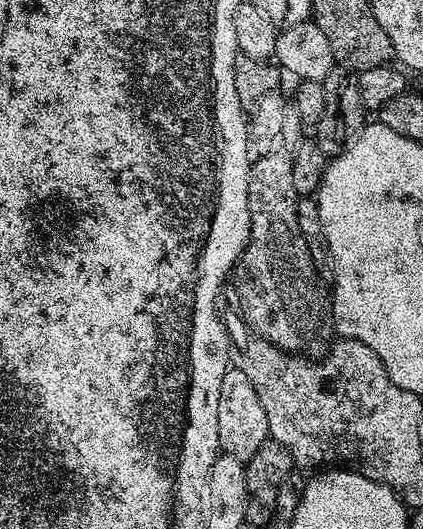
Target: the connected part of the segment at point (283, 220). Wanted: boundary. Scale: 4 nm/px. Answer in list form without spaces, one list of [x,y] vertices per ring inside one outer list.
[[[286,119],[282,135],[282,144],[286,146],[269,152],[267,156],[258,156],[251,163],[248,178],[250,237],[234,264],[232,284],[234,280],[240,315],[253,331],[283,352],[318,358],[331,343],[330,332],[335,331],[334,313],[331,297],[318,281],[320,273],[312,262],[308,242],[304,242],[296,218],[300,197],[292,186],[294,148],[290,146],[303,139],[301,131],[297,119]]]

